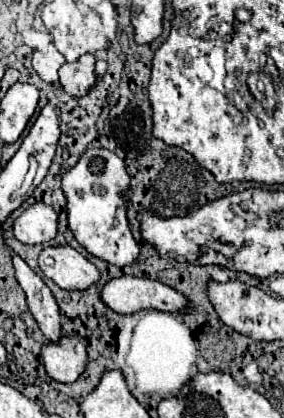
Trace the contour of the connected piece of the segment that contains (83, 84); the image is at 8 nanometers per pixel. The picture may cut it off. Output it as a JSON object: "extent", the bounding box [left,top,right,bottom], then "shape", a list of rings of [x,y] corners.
{"extent":[59,54,95,96],"shape":[[[83,54],[71,64],[63,64],[59,70],[61,86],[71,96],[83,96],[95,86],[95,56]]]}

